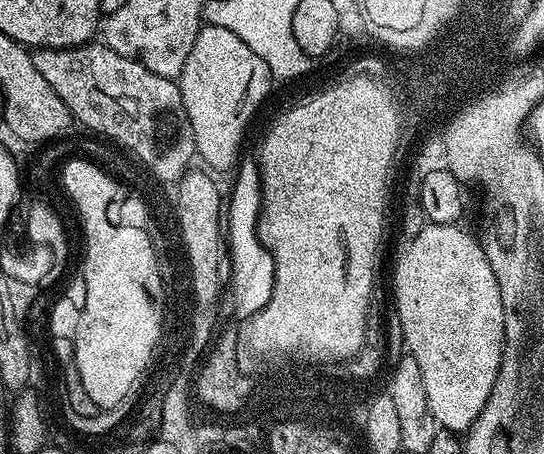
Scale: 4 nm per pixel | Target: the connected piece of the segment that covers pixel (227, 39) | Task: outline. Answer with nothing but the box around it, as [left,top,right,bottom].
[178,25,270,167]

